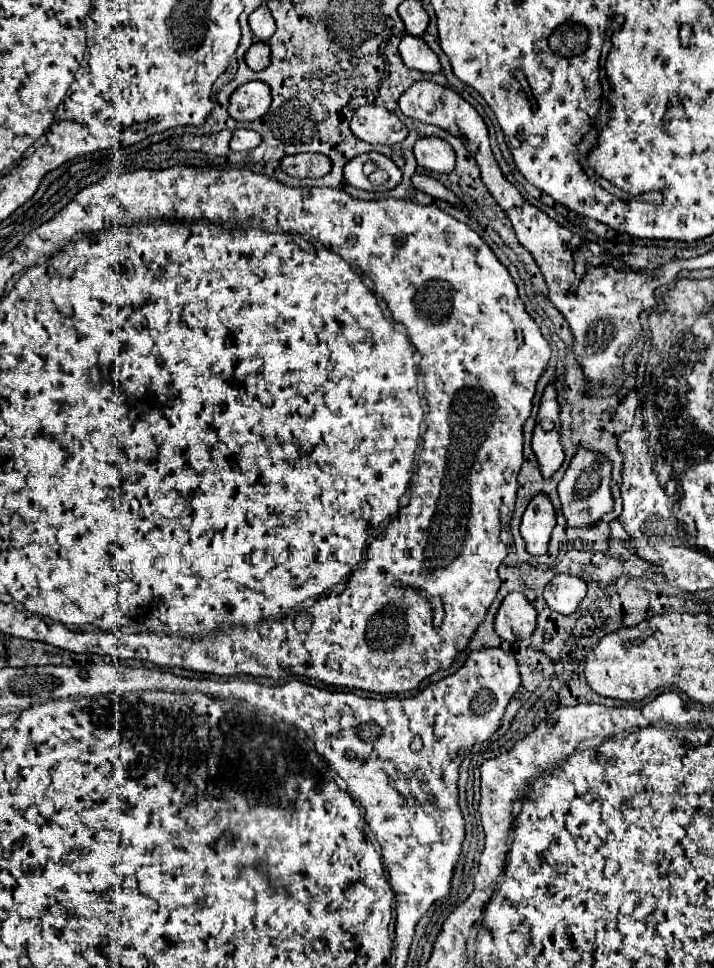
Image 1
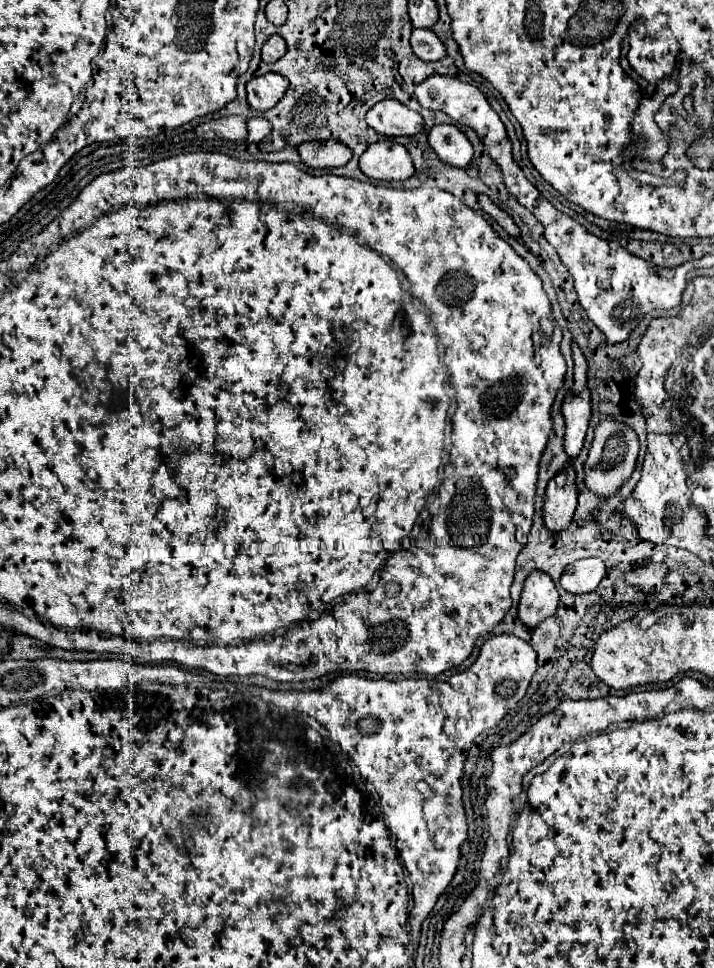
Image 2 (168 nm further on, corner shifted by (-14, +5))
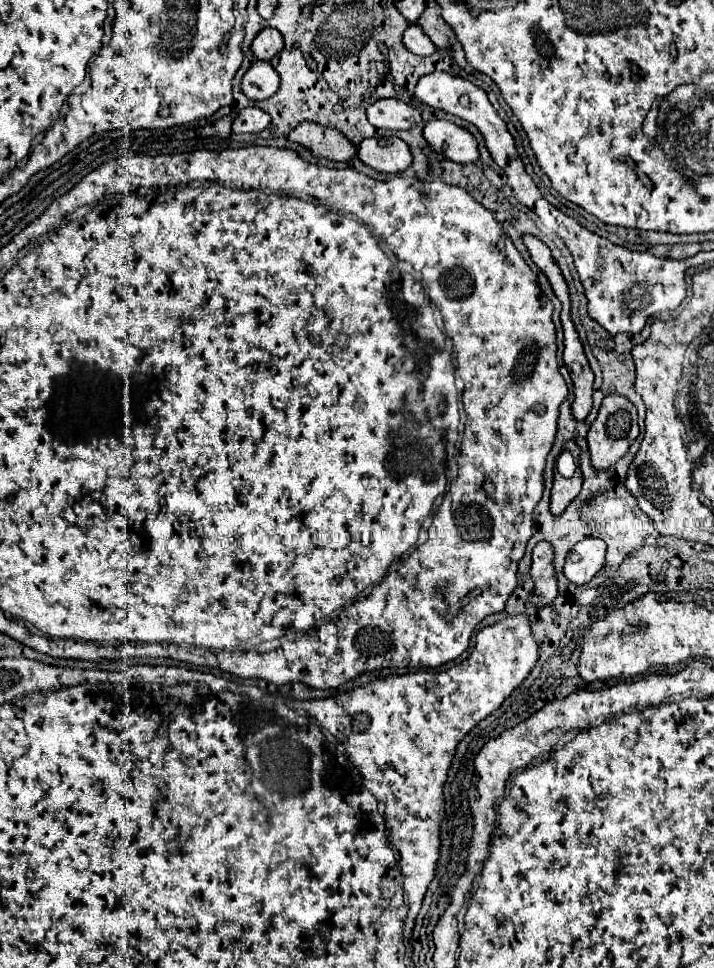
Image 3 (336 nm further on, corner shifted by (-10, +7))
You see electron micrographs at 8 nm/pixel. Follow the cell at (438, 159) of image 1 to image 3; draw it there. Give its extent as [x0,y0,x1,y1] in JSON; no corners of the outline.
[424,121,480,163]

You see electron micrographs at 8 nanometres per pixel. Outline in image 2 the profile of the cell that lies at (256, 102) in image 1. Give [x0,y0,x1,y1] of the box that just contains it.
[246,73,288,111]

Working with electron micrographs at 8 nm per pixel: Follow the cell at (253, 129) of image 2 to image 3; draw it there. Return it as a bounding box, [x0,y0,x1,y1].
[232,107,270,133]

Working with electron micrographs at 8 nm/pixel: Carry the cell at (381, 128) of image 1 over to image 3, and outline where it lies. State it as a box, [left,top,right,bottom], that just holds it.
[366,99,422,129]

